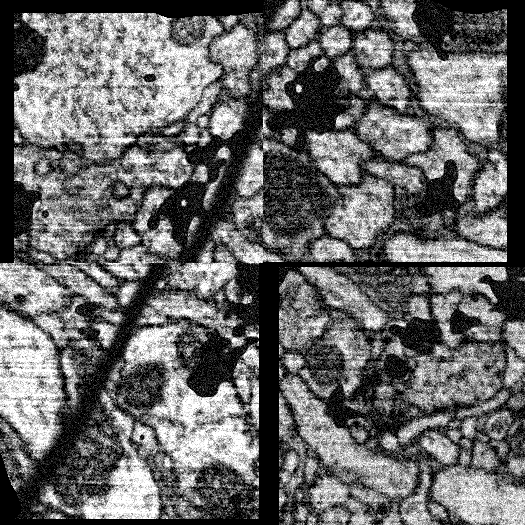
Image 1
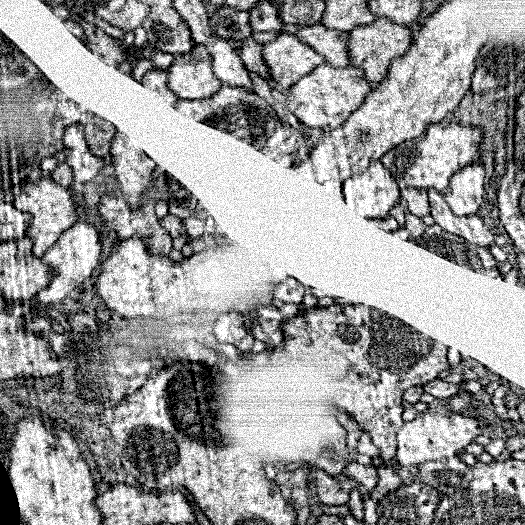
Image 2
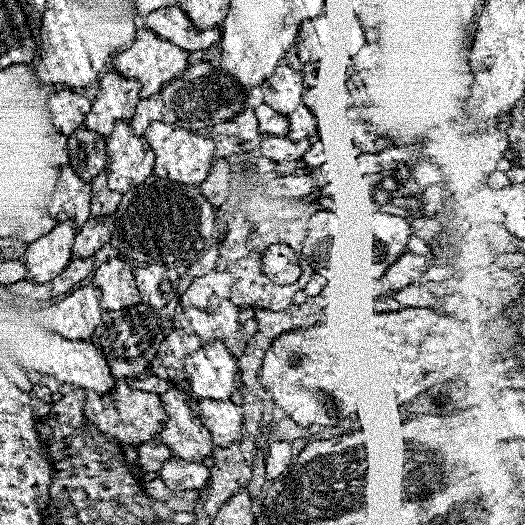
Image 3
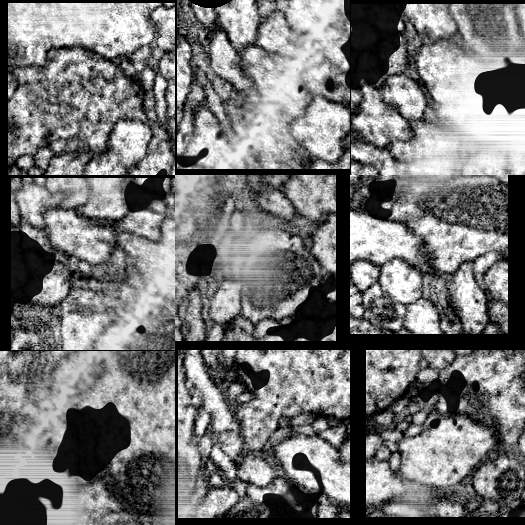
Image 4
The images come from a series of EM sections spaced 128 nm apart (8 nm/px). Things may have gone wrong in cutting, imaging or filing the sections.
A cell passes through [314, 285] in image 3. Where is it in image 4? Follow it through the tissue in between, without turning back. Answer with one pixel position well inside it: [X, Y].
[226, 304]

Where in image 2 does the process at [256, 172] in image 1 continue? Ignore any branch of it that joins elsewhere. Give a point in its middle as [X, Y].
[191, 78]

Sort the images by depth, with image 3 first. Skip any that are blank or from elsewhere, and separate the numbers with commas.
3, 1, 4, 2

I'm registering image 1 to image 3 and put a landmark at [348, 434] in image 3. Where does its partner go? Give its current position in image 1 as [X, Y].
[113, 394]

